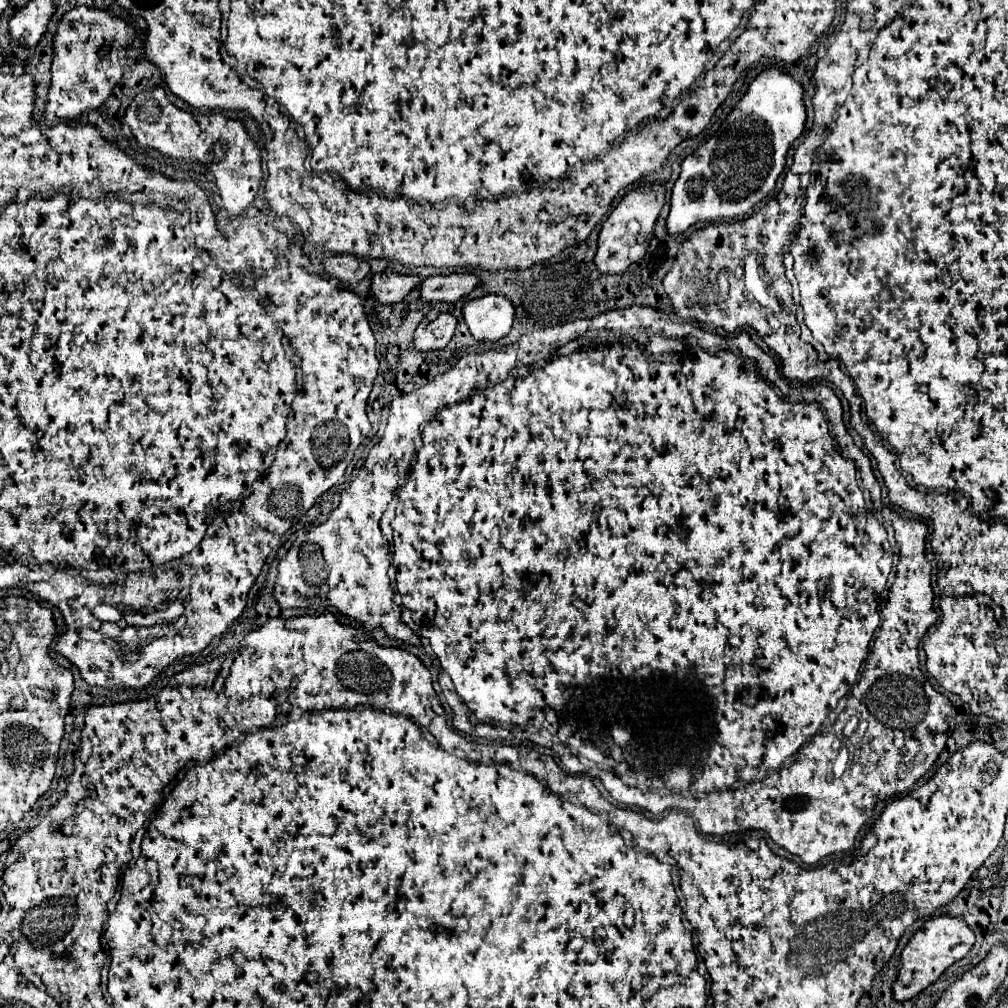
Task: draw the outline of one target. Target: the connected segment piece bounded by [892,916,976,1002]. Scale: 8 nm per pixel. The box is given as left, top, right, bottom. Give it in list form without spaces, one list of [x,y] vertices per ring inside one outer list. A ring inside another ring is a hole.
[[[934,916],[926,920],[902,950],[902,966],[898,968],[898,978],[892,984],[892,998],[896,1002],[914,998],[918,992],[936,982],[948,966],[962,960],[974,946],[974,940],[974,932],[966,926],[964,920],[958,920],[954,916]]]

